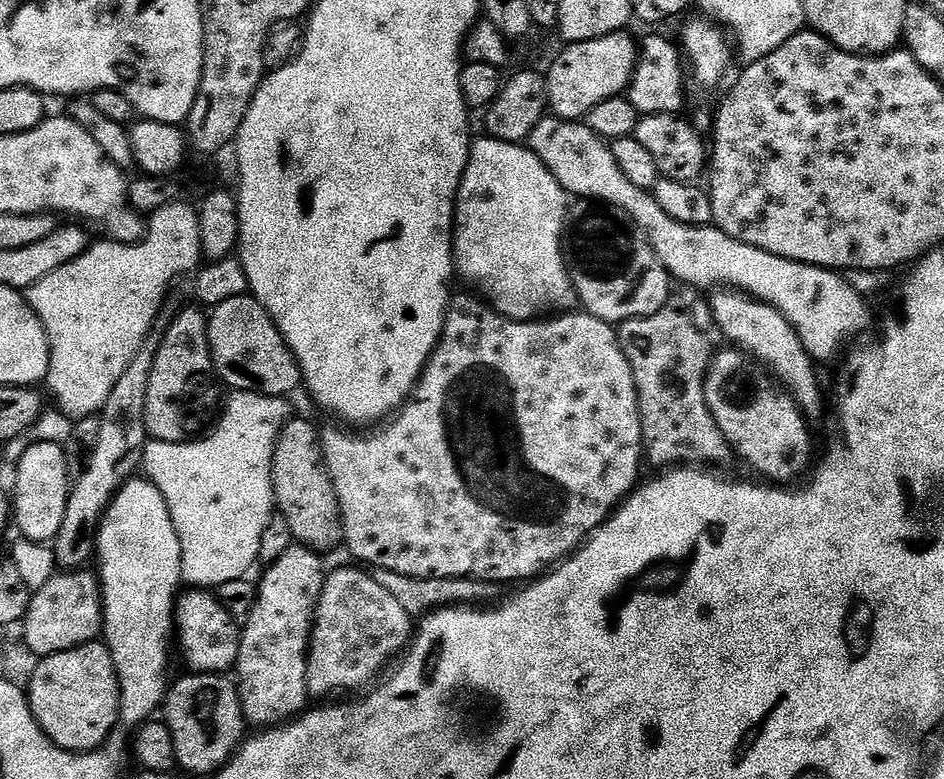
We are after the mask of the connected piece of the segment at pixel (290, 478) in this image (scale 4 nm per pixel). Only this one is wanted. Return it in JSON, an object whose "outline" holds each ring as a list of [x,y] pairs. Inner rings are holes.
{"outline":[[[289,419],[280,430],[280,438],[272,455],[272,494],[279,515],[286,518],[290,534],[297,545],[306,547],[317,554],[332,552],[341,547],[344,539],[344,523],[340,517],[340,503],[332,485],[330,474],[324,465],[324,455],[320,449],[320,432],[308,420]]]}

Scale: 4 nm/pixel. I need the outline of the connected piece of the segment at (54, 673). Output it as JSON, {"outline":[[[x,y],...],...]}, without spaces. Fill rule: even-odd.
{"outline":[[[93,642],[45,656],[37,664],[26,691],[38,726],[66,752],[97,751],[117,731],[120,719],[120,683],[110,650]]]}

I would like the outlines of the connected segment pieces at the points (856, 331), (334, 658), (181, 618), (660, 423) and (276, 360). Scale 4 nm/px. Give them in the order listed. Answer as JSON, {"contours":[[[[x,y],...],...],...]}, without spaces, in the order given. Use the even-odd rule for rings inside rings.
{"contours":[[[[545,118],[538,122],[538,126],[529,134],[527,147],[532,153],[554,174],[557,182],[564,187],[564,191],[576,198],[599,200],[605,204],[612,204],[620,208],[631,218],[636,225],[644,231],[644,237],[650,242],[654,254],[662,262],[662,266],[668,272],[673,281],[681,280],[692,288],[712,288],[719,286],[724,290],[747,292],[749,296],[755,296],[763,304],[774,306],[794,326],[798,338],[802,338],[802,346],[811,354],[813,361],[832,360],[844,348],[847,340],[860,336],[872,324],[872,312],[868,309],[869,301],[859,296],[848,284],[847,279],[839,271],[831,268],[813,268],[811,264],[799,264],[786,258],[778,258],[766,250],[758,250],[746,242],[738,242],[730,238],[720,228],[715,226],[690,226],[682,222],[674,222],[662,206],[658,206],[655,195],[652,192],[642,190],[622,174],[618,162],[614,162],[614,154],[611,147],[599,136],[595,136],[584,122],[565,122],[555,118]]],[[[360,566],[352,567],[356,568],[336,568],[333,572],[331,569],[325,575],[322,594],[316,603],[316,617],[312,620],[312,639],[306,670],[308,695],[312,698],[328,696],[331,692],[342,691],[343,688],[352,692],[348,694],[367,689],[377,679],[375,676],[380,671],[383,673],[407,649],[414,632],[413,617],[409,616],[406,610],[402,610],[398,598],[394,598],[394,594],[378,586],[378,582],[369,571]]],[[[191,589],[188,592],[179,597],[174,611],[174,626],[177,636],[179,634],[178,642],[184,660],[196,674],[225,673],[236,662],[239,627],[228,611],[218,603],[215,595],[201,589]]],[[[669,306],[658,310],[658,314],[625,320],[623,324],[619,325],[618,335],[620,337],[620,345],[622,346],[622,354],[626,354],[626,362],[630,362],[630,370],[634,374],[634,382],[640,395],[640,421],[642,422],[642,430],[644,431],[643,455],[646,457],[647,463],[649,460],[650,463],[657,464],[657,469],[668,470],[673,466],[716,466],[712,464],[724,464],[728,459],[733,459],[734,453],[729,448],[722,430],[718,430],[718,422],[714,422],[714,418],[706,406],[706,398],[704,397],[704,379],[708,373],[708,368],[712,364],[714,348],[708,345],[711,344],[709,337],[701,334],[698,326],[694,326],[691,315],[685,309],[683,312],[680,308]]],[[[251,295],[230,298],[221,305],[213,307],[208,316],[208,345],[212,351],[212,364],[216,367],[217,377],[229,389],[237,392],[261,392],[264,396],[291,397],[291,392],[301,387],[300,366],[270,314]]]]}

